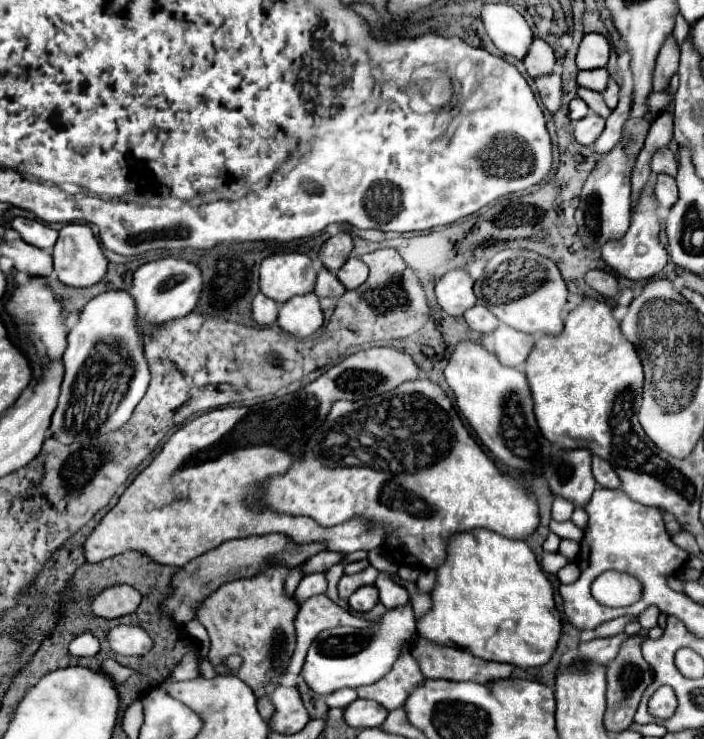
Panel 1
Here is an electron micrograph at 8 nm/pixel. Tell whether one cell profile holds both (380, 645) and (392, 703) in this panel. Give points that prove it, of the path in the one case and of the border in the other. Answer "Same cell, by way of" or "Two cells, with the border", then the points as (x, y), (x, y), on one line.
Two cells, with the border (356, 690), (363, 686), (373, 685), (384, 677), (390, 671), (391, 666), (394, 666), (396, 659), (402, 652), (403, 646), (411, 646)

